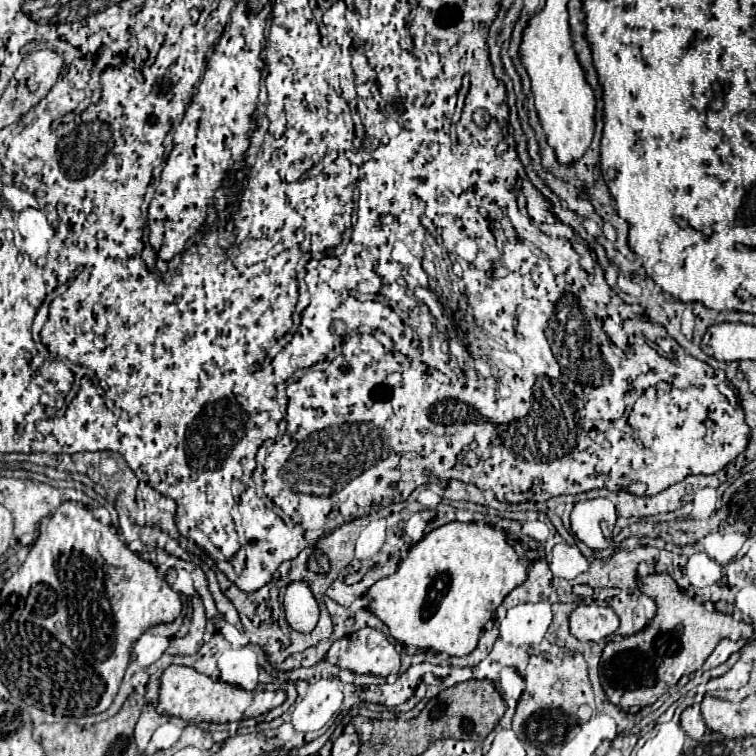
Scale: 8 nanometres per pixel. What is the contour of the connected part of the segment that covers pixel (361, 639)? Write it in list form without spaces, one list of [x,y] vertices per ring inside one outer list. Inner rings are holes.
[[[360,629],[344,639],[334,641],[326,661],[354,675],[370,673],[376,677],[398,675],[400,655],[396,647],[376,629]]]

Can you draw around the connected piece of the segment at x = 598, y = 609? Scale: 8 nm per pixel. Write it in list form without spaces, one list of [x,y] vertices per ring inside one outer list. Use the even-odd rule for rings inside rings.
[[[578,605],[570,613],[570,633],[578,641],[600,641],[618,629],[618,615],[608,605]]]

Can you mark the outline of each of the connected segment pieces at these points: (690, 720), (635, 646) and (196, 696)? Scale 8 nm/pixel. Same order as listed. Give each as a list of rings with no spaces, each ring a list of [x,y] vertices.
[[[692,705],[692,707],[684,709],[682,717],[680,717],[680,725],[682,725],[682,729],[686,731],[688,737],[700,739],[704,735],[704,731],[706,731],[706,723],[704,723],[704,719],[700,715],[700,705]]]
[[[666,573],[642,577],[638,587],[644,595],[656,601],[656,617],[642,631],[624,637],[622,641],[610,641],[600,659],[600,681],[608,701],[616,707],[630,709],[632,705],[644,707],[656,703],[666,689],[680,681],[682,675],[698,671],[720,639],[748,640],[753,635],[752,625],[738,623],[726,613],[708,611],[704,603],[688,597]]]
[[[170,665],[162,673],[160,683],[160,701],[156,705],[158,715],[170,715],[180,717],[186,721],[208,721],[208,723],[230,723],[230,721],[242,721],[250,717],[260,717],[274,707],[282,705],[286,699],[284,691],[244,691],[236,685],[224,683],[224,681],[212,681],[208,675],[198,673],[192,667],[184,665]]]

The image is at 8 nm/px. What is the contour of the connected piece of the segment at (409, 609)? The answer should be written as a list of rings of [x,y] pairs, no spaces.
[[[478,521],[478,523],[446,523],[430,531],[422,541],[418,541],[400,563],[394,575],[376,581],[368,589],[368,609],[388,627],[390,635],[402,645],[414,645],[420,649],[432,649],[436,653],[464,657],[472,653],[478,645],[478,637],[484,623],[494,619],[496,607],[502,599],[518,585],[526,581],[530,561],[526,559],[526,549],[520,543],[510,545],[504,531]]]

